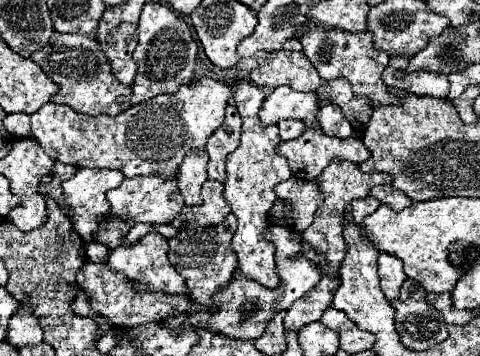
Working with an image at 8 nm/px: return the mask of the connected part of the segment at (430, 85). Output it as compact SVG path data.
M395 56L391 58L391 64L385 68L383 72L383 80L387 86L393 88L403 88L409 90L417 96L433 96L433 98L447 98L449 94L449 82L447 76L441 72L425 72L425 70L417 70L411 74L405 74L403 78L395 78L397 70L403 70L407 66L405 56Z

